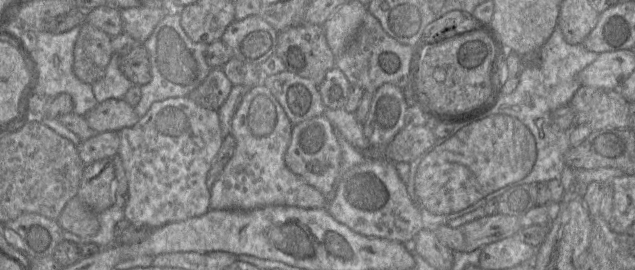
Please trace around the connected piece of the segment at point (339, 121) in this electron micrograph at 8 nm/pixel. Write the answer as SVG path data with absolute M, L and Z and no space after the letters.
M326 108L324 115L336 132L358 150L368 149L371 146L364 135L363 124L357 120L355 113L348 112L344 108Z

